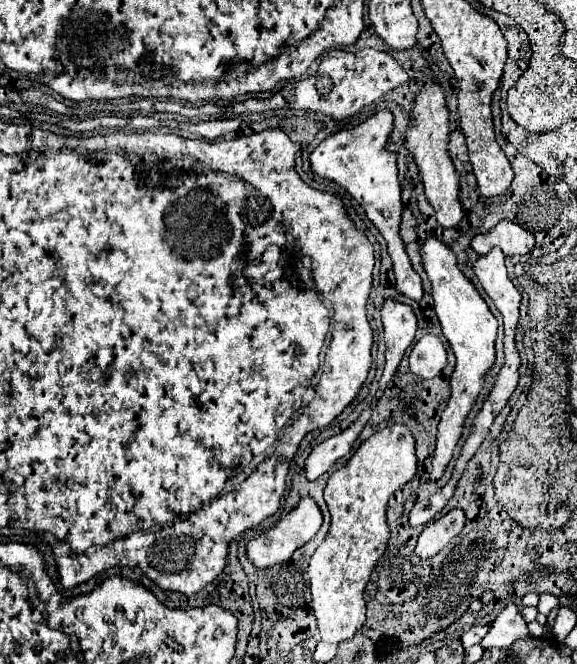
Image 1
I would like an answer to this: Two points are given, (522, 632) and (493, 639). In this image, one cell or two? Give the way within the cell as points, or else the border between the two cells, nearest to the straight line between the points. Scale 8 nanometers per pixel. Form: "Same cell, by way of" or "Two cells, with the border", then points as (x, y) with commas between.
Same cell, by way of (508, 636)

